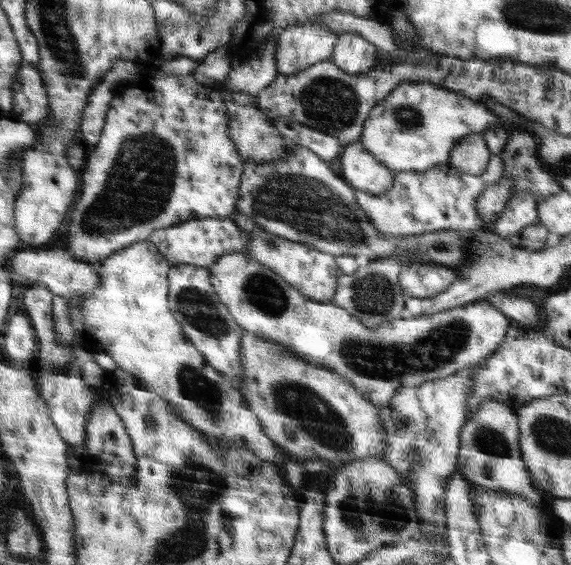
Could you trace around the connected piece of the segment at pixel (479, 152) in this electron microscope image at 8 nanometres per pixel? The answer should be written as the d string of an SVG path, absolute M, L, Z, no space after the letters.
M470 133L455 146L450 162L465 174L478 176L487 171L491 155L483 135Z

